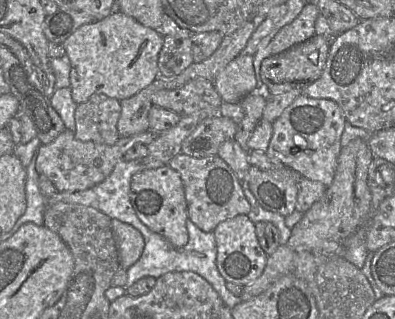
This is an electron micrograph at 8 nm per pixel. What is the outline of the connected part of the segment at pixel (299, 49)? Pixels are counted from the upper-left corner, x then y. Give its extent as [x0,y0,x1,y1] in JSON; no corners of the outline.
[260,35,331,95]

